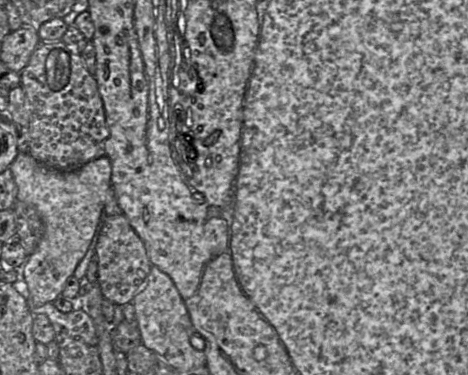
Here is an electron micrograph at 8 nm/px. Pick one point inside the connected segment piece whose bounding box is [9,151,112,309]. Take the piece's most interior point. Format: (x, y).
(71, 203)

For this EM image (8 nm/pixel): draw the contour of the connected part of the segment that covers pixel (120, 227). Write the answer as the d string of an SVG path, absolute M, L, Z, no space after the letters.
M124 214L107 217L96 244L95 255L98 262L97 284L104 299L120 306L130 303L146 285L152 264L144 242Z

